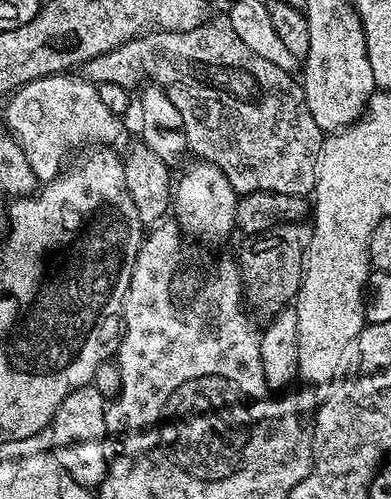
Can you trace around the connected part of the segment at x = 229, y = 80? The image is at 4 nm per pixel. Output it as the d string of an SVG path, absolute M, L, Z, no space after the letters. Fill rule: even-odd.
M213 19L213 27L210 29L207 26L207 33L199 33L199 37L203 39L203 93L195 93L195 97L191 97L191 101L187 101L187 105L183 105L183 101L179 101L177 111L181 111L181 119L183 120L182 130L187 134L187 144L190 152L196 158L211 161L217 167L221 167L221 171L229 179L231 188L235 190L236 194L242 195L249 192L280 192L284 195L304 196L314 194L315 184L319 178L319 161L323 157L323 142L325 140L325 132L317 125L313 114L309 111L309 105L306 102L305 91L302 84L292 74L287 73L284 69L275 63L271 63L267 59L261 58L256 52L251 51L237 37L237 32L233 31L227 19Z

